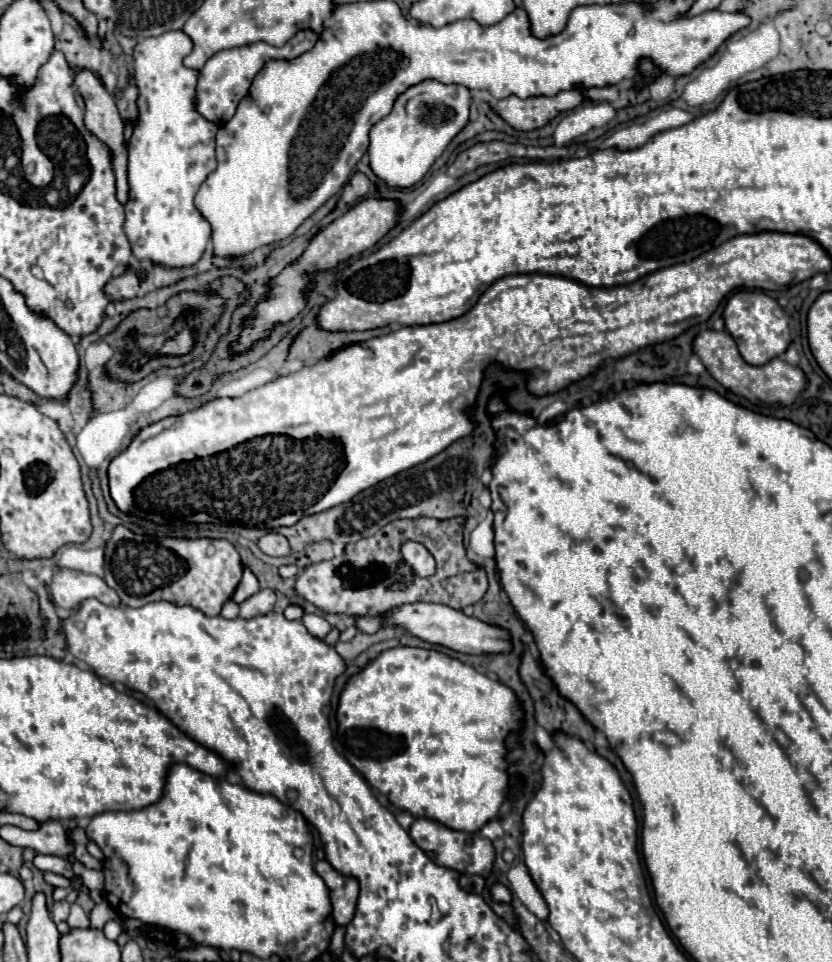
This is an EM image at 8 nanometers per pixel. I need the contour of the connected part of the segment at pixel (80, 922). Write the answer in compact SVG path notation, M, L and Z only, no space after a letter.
M72 904L70 916L68 916L66 922L68 922L70 928L86 928L88 926L88 916L86 916L86 912L78 904Z

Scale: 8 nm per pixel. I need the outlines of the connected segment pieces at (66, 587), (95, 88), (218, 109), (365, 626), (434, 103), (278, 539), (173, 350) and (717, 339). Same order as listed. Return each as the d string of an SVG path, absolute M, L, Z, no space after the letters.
M62 568L48 584L50 596L58 608L76 612L80 604L88 598L98 598L108 606L120 606L118 594L94 574L84 574L76 570Z
M78 70L74 74L74 86L78 88L80 96L84 98L86 102L86 108L84 108L84 126L96 136L100 138L104 144L110 146L112 150L112 156L114 156L114 174L116 174L116 188L118 188L118 202L120 204L126 204L128 200L128 178L126 178L126 162L128 162L128 152L126 152L126 146L124 146L124 122L118 114L118 108L116 108L116 102L114 102L114 96L102 86L100 78L90 72L90 70Z
M300 30L292 40L288 40L284 46L276 48L266 42L256 42L250 46L242 48L232 48L232 50L222 50L214 54L204 68L198 72L198 86L196 86L196 110L210 122L222 126L226 120L232 118L236 112L238 102L248 94L248 88L254 80L254 76L260 72L260 68L272 60L272 58L296 58L302 52L310 50L318 40L318 34L312 30Z
M362 616L362 618L356 618L356 626L360 628L360 632L366 632L366 634L374 634L378 628L380 628L380 620L382 618L368 618L368 616Z
M424 80L398 94L388 116L370 130L370 168L392 188L412 188L418 184L434 160L446 150L450 140L466 126L470 114L470 90L460 84Z
M268 532L266 536L262 536L258 540L258 546L268 556L288 556L290 554L288 540L282 534L278 534L278 532Z
M184 328L174 340L166 340L166 344L162 346L162 350L158 354L172 354L172 356L180 356L180 354L186 354L194 344L194 338L192 338L192 330L190 328Z
M706 330L706 332L698 334L694 340L694 354L702 360L702 364L714 376L714 380L718 380L720 384L728 384L728 386L724 386L726 390L730 390L736 396L742 396L746 400L756 398L766 404L776 404L776 402L788 404L808 386L804 372L798 366L792 366L780 358L774 358L768 364L756 366L756 368L750 366L748 362L744 362L744 358L740 356L740 352L736 348L736 342L732 340L732 336L728 332Z

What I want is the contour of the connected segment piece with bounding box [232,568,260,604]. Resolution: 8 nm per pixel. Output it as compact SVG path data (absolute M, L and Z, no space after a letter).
M244 568L244 578L242 578L242 582L238 584L238 588L236 588L236 592L234 592L232 600L240 604L240 602L244 602L246 598L250 598L252 594L256 594L258 590L260 590L260 586L258 586L256 576L254 576L248 568Z

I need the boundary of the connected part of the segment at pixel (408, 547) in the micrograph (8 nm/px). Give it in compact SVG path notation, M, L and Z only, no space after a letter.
M406 540L406 542L402 542L400 552L402 552L404 560L412 566L416 576L426 578L426 576L432 576L436 572L436 562L434 562L432 554L420 542Z

